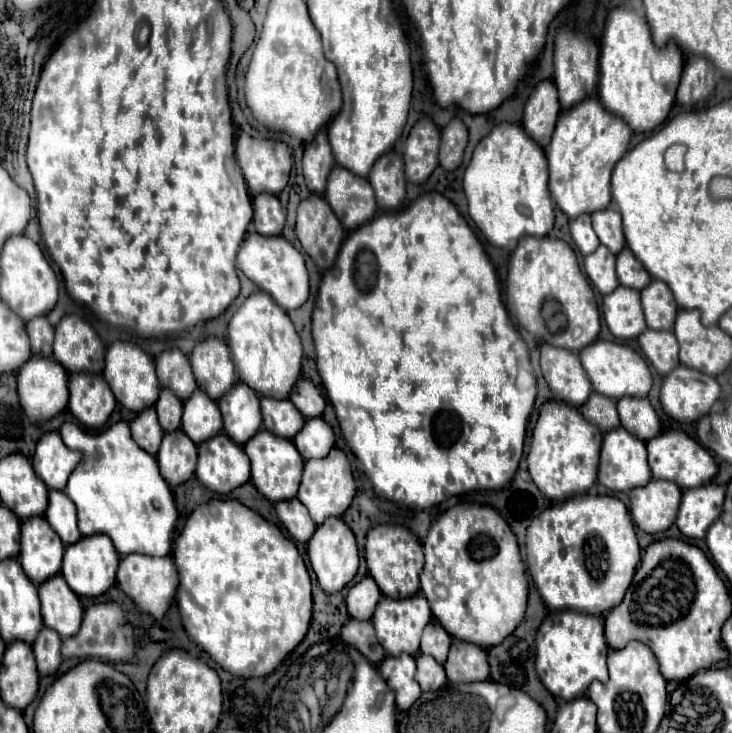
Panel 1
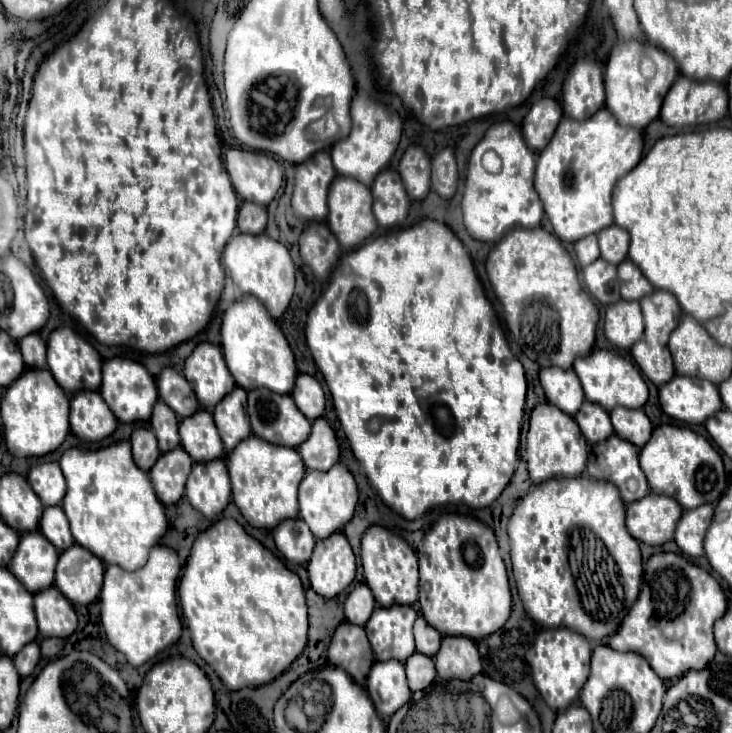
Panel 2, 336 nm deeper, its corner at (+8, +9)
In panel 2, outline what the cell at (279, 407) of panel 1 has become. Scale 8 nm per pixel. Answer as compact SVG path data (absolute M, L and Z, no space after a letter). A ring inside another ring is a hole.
M257 388L249 392L247 408L249 408L253 434L263 440L269 440L271 444L283 444L283 446L297 448L311 432L311 422L305 420L301 412L297 412L297 406L293 404L293 398L289 394L275 394L267 388Z

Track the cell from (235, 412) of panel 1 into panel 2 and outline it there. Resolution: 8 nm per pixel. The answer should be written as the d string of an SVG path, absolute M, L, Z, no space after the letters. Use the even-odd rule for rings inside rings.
M235 386L233 392L229 392L229 396L225 396L225 400L221 400L213 410L213 418L227 452L251 434L249 418L245 416L245 396L247 392L241 386Z

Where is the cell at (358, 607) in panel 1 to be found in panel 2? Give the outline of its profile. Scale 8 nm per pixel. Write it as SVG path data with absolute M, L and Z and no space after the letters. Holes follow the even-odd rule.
M363 582L357 584L353 588L353 592L345 600L345 616L347 616L347 620L351 624L363 626L369 620L373 610L375 610L375 598L373 598L369 586L363 584Z

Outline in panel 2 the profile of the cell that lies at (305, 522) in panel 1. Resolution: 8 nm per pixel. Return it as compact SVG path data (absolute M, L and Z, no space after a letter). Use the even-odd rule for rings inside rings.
M289 518L275 526L273 538L277 550L283 554L287 562L307 564L315 546L315 536L311 534L309 526L301 518Z

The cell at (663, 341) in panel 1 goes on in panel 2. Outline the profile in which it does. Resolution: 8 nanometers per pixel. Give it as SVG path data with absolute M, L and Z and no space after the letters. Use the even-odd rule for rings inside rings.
M639 340L637 344L633 344L631 354L633 354L635 362L639 364L639 368L643 370L643 374L655 386L661 386L675 376L673 358L671 358L671 352L667 346L661 346L661 344L649 346L645 340Z

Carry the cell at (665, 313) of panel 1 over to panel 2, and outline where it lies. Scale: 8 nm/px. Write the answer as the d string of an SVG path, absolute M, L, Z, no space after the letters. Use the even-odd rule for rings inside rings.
M653 290L641 300L641 310L645 320L645 340L649 344L665 346L681 316L677 298L667 290Z

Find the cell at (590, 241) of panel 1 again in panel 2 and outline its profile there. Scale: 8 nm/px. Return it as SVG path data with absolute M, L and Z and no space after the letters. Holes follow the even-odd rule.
M589 234L581 240L577 240L575 244L575 254L577 254L577 260L581 266L587 266L591 264L593 260L599 258L599 244L597 244L597 236L595 234Z

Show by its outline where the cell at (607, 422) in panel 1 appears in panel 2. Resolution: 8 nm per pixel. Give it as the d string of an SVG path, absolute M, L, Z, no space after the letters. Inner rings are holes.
M587 400L575 414L575 422L579 424L589 444L601 442L613 434L613 424L609 424L609 412L605 412L605 408L597 408L597 404L589 404Z

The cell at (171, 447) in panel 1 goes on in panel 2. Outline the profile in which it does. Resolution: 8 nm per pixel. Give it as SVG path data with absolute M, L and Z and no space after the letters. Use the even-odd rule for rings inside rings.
M181 446L157 458L157 464L153 464L153 468L149 470L149 476L163 504L175 504L181 500L191 466L193 460Z

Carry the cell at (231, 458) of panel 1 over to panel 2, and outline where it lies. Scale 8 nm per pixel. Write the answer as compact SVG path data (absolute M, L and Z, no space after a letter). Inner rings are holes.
M209 460L209 464L195 462L187 480L185 496L191 506L197 508L203 516L215 518L217 514L221 514L231 498L231 484L225 460Z

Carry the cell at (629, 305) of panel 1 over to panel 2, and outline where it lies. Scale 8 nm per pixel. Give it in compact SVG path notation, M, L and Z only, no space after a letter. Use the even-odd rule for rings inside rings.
M619 300L617 304L605 306L605 336L607 340L617 346L617 348L631 348L637 340L643 338L643 316L641 316L641 306L639 302L627 302Z

